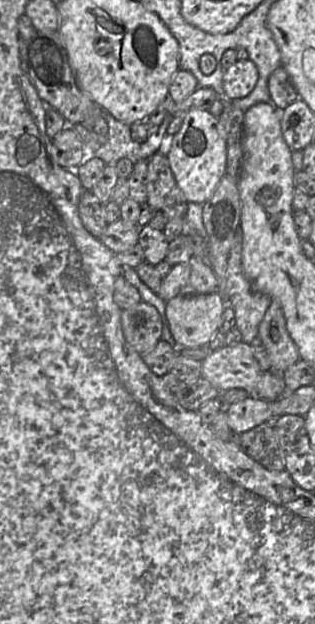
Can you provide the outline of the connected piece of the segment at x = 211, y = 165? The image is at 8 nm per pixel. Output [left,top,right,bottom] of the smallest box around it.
[167,109,227,203]

